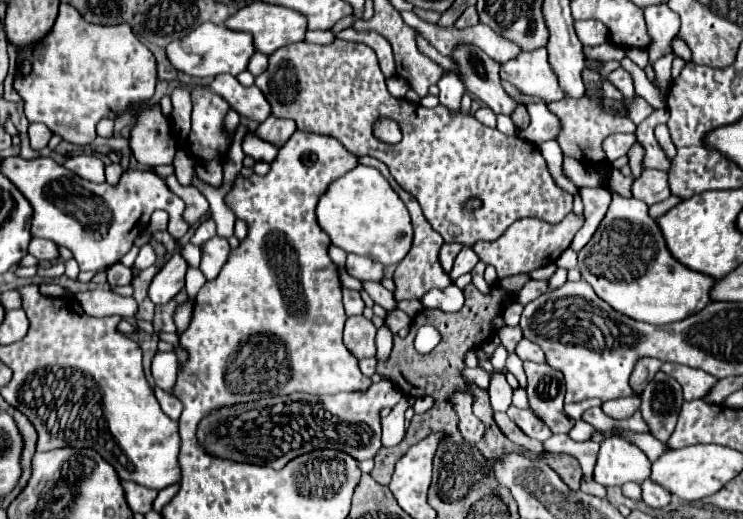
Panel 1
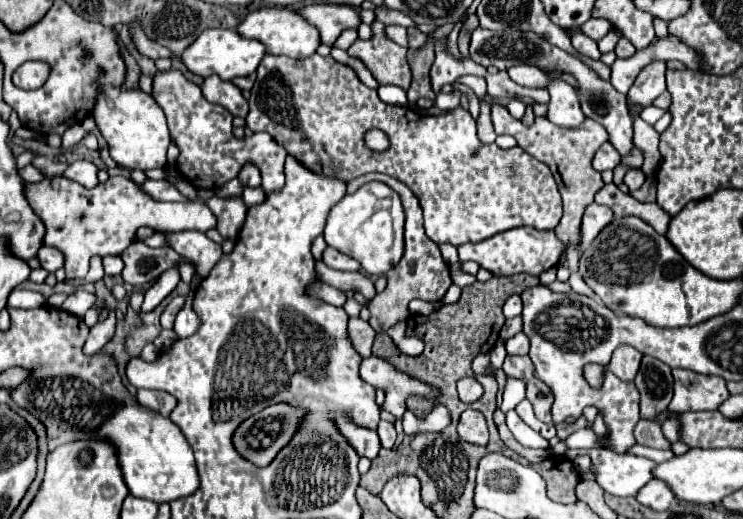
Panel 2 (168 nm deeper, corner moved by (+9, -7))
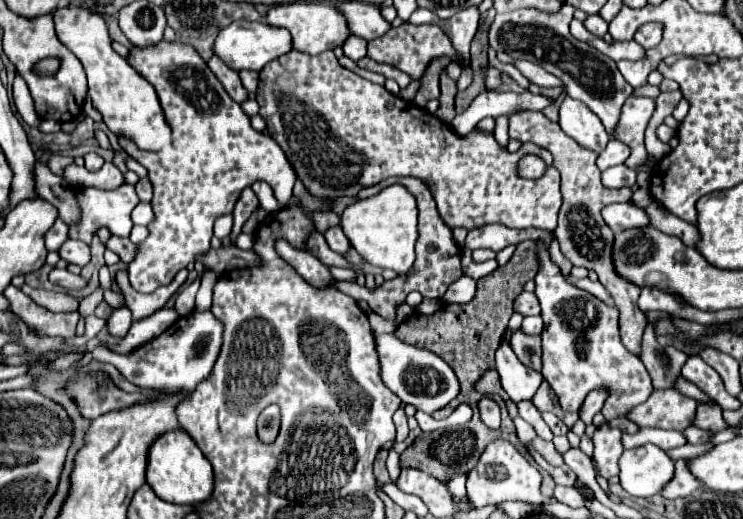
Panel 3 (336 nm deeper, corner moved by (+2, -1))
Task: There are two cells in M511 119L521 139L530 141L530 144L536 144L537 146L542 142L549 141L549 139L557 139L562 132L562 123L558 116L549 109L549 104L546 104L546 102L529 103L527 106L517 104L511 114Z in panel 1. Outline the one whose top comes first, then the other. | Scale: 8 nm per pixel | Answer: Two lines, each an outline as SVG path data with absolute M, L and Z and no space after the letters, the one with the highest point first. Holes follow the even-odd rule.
M546 102L529 103L527 111L530 121L527 129L519 133L521 139L537 146L549 139L557 139L562 132L562 123L558 116L549 109L549 104Z
M517 104L517 107L511 114L511 119L514 122L514 125L516 126L518 133L521 133L521 131L527 129L530 121L527 106Z

